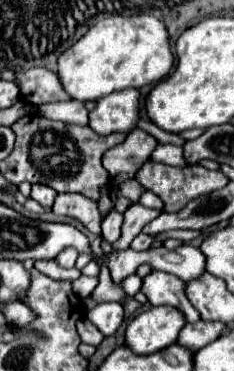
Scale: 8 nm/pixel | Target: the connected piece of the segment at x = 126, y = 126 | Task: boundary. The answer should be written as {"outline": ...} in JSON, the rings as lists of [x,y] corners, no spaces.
{"outline":[[[124,89],[120,93],[110,93],[96,101],[96,107],[90,111],[90,129],[100,135],[108,133],[130,133],[136,129],[140,119],[140,91],[138,89]]]}

